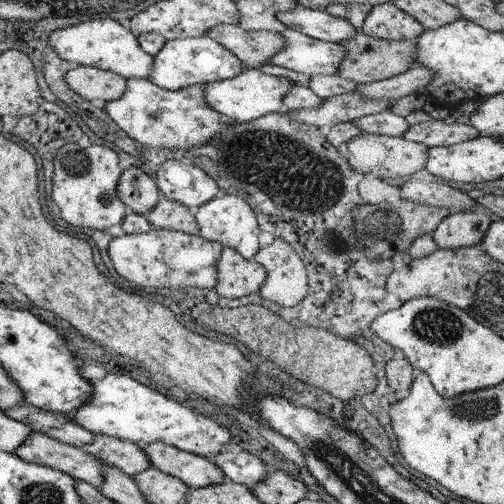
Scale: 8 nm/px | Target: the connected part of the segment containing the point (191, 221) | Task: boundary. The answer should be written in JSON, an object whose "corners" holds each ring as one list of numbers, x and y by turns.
{"corners":[[161,197,156,207,148,214,147,220,154,228,174,230,199,236,199,227,194,211,184,204]]}

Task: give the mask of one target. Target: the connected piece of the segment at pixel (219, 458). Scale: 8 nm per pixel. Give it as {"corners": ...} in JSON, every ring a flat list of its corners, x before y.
{"corners":[[236,445,213,456,214,464,235,483,252,488,270,471,260,458]]}

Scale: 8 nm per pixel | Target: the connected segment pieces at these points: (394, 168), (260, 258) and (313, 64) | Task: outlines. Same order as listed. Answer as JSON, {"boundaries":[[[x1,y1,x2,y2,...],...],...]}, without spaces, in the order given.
{"boundaries":[[[361,133,354,136,348,143,348,164,352,170,362,175,373,175,380,179,397,179,401,181,402,176,410,177,412,174,426,167,428,160,428,150,422,143,405,140,402,137,388,137,387,135,374,135]],[[275,238,268,248,263,248,256,254,254,261,266,271,266,282,264,282,258,293,261,298,270,300,270,303,274,305,291,308,306,296,306,266,304,266,304,262,298,258,298,254,292,250,292,246,288,242]],[[287,28,280,32,286,46,274,54,268,64,280,66,307,76,336,75,346,48,342,44,317,40,304,33]]]}

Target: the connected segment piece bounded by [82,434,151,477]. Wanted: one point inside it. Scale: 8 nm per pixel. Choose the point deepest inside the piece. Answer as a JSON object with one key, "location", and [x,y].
{"location":[129,457]}

